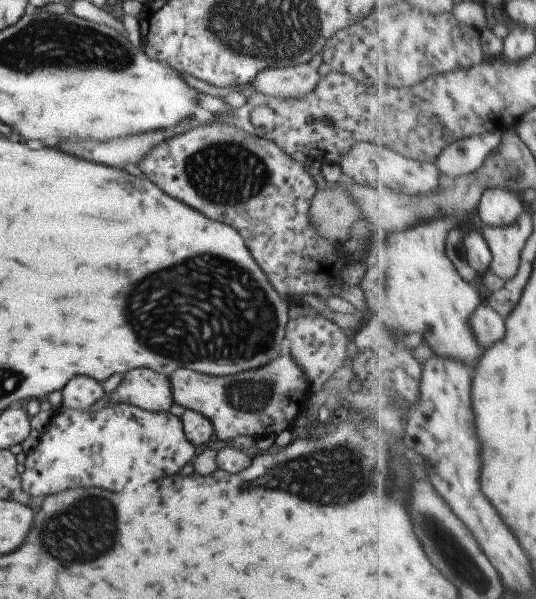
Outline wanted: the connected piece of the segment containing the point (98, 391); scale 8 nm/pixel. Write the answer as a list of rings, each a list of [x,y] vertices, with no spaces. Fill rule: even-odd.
[[[74,376],[66,382],[62,392],[62,407],[83,411],[96,400],[102,398],[102,388],[98,382],[86,378],[86,376]]]

